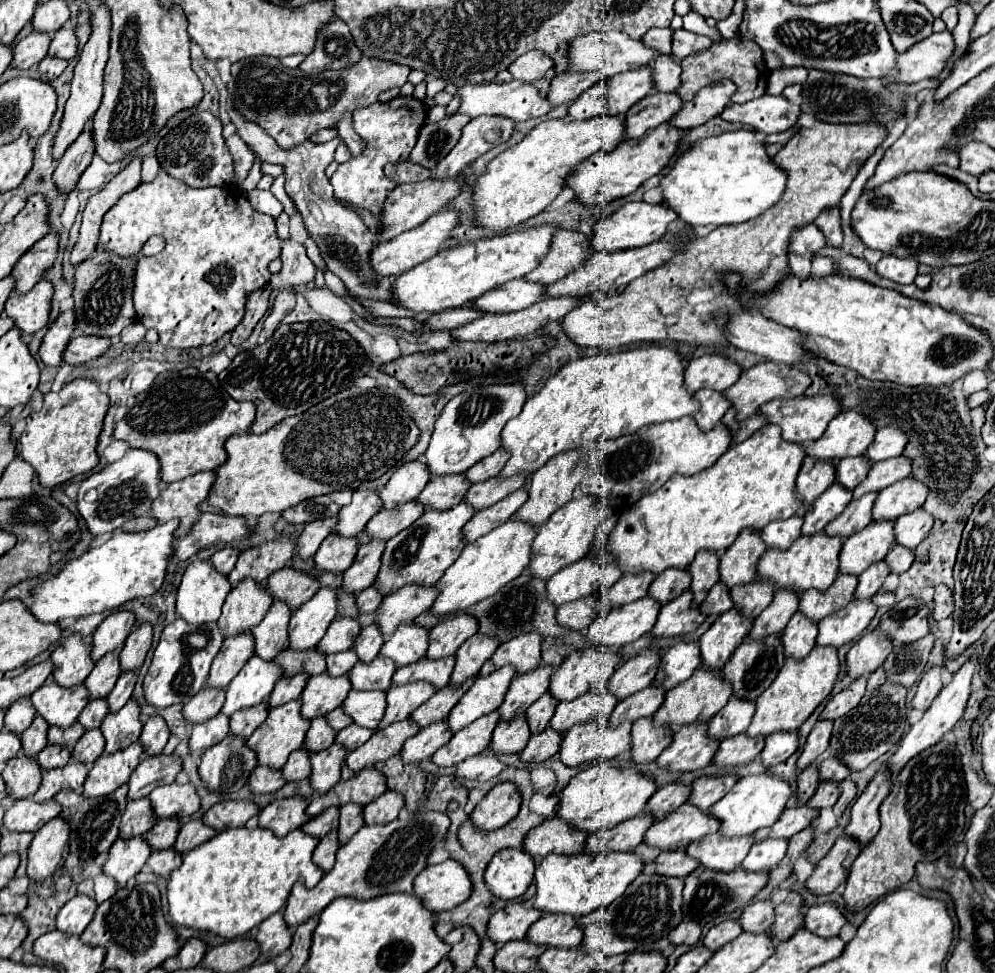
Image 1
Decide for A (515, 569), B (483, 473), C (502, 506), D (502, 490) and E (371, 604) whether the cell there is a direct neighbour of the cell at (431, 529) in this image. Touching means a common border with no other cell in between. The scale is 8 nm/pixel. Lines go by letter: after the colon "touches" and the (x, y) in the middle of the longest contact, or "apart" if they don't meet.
A: touches (450, 565)
B: apart
C: touches (464, 526)
D: touches (470, 505)
E: touches (378, 590)

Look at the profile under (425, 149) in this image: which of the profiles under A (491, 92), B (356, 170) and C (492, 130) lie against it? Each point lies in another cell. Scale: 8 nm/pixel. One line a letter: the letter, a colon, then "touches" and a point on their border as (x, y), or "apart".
A: touches (464, 113)
B: touches (415, 143)
C: touches (452, 148)

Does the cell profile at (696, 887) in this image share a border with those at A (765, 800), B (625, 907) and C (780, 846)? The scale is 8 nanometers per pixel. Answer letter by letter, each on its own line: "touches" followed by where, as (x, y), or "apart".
A: apart
B: touches (682, 898)
C: touches (753, 871)

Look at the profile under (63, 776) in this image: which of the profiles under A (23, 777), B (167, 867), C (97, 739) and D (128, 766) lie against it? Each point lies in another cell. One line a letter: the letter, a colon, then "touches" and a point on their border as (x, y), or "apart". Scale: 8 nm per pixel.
A: touches (40, 783)
B: apart
C: touches (80, 761)
D: touches (86, 778)

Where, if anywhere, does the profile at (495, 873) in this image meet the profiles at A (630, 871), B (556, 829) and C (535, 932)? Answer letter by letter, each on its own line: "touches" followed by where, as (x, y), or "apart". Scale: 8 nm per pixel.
A: touches (533, 871)
B: touches (529, 854)
C: apart

